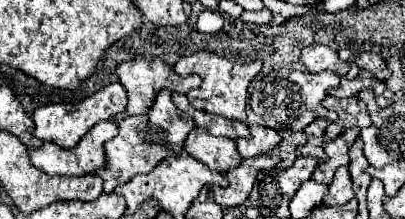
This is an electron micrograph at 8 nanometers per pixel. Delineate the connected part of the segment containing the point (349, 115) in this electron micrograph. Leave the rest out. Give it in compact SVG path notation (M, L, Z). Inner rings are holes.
M326 97L322 103L326 109L332 109L338 113L338 119L328 125L326 137L334 139L336 135L344 133L346 129L358 127L364 129L370 125L370 117L366 113L366 105L358 97L348 97L348 99L336 99L336 97Z

